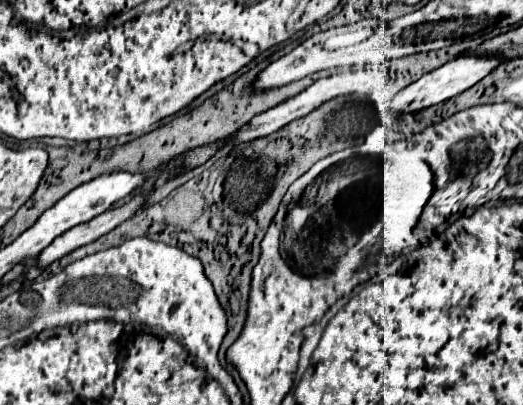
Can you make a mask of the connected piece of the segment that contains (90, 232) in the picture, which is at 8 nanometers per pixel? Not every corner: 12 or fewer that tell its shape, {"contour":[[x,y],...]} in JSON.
{"contour":[[138,196],[116,210],[60,234],[36,262],[46,270],[72,250],[94,242],[144,204]]}

